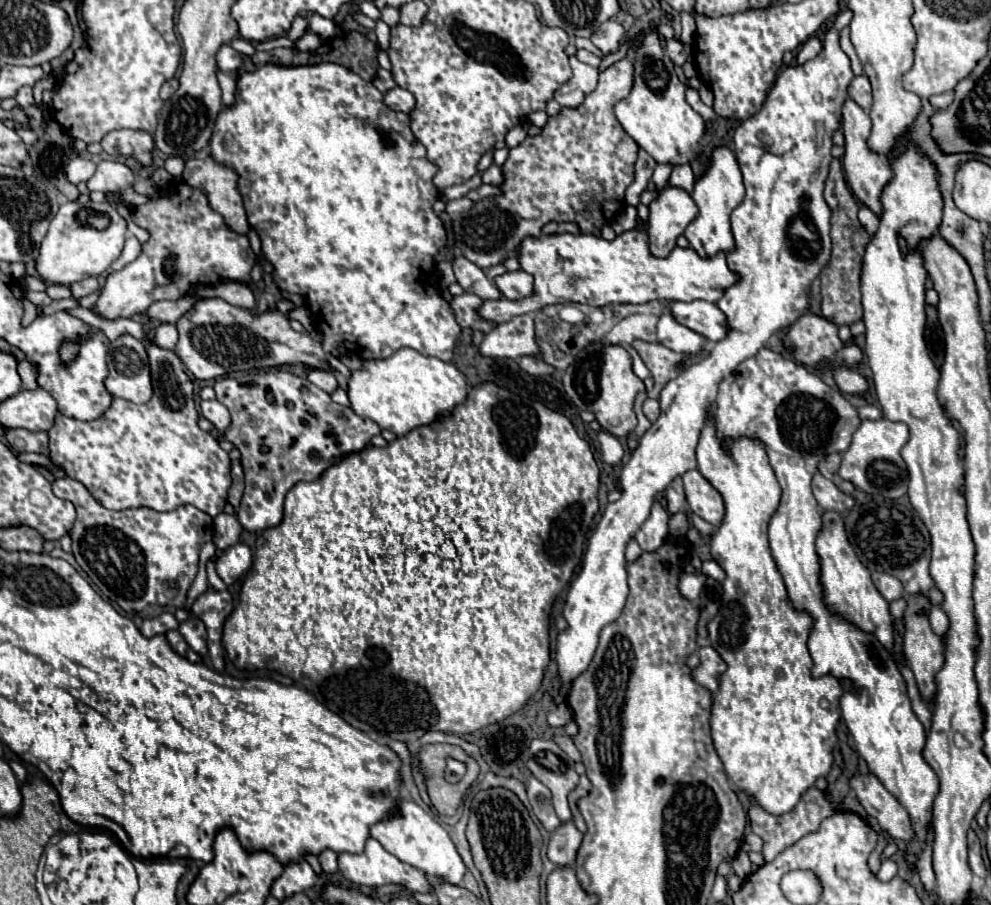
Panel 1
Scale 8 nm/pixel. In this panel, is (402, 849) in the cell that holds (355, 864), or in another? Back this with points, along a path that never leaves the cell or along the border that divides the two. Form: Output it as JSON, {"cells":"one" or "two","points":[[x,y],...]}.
{"cells":"two","points":[[370,837],[377,839],[399,861],[422,871],[431,880]]}

